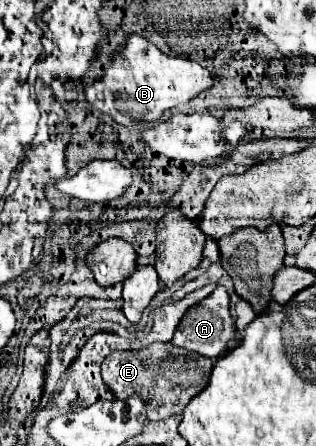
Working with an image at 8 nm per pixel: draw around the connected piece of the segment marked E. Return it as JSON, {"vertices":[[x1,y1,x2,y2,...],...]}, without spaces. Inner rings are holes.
{"vertices":[[154,342,138,351,114,351,106,361,102,361,102,379,116,397,126,399,130,395,140,395,146,403,156,405,156,417,148,419,166,419,170,415,182,413,188,401,206,387,212,371,212,359,203,355,174,347,172,343]]}

